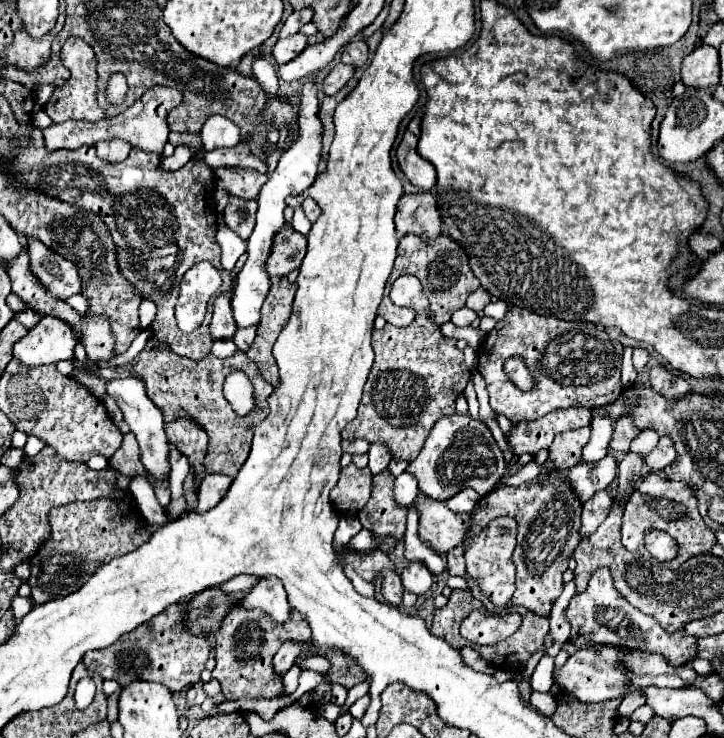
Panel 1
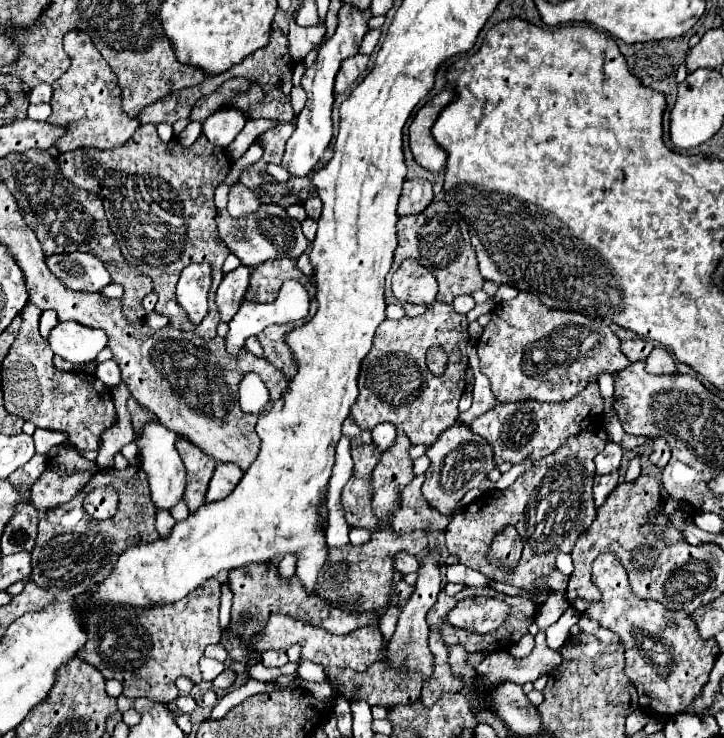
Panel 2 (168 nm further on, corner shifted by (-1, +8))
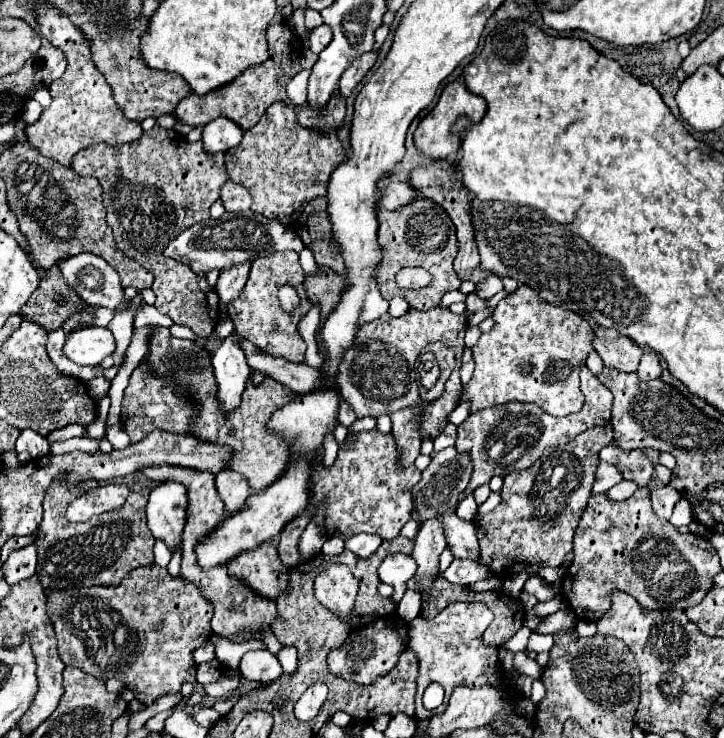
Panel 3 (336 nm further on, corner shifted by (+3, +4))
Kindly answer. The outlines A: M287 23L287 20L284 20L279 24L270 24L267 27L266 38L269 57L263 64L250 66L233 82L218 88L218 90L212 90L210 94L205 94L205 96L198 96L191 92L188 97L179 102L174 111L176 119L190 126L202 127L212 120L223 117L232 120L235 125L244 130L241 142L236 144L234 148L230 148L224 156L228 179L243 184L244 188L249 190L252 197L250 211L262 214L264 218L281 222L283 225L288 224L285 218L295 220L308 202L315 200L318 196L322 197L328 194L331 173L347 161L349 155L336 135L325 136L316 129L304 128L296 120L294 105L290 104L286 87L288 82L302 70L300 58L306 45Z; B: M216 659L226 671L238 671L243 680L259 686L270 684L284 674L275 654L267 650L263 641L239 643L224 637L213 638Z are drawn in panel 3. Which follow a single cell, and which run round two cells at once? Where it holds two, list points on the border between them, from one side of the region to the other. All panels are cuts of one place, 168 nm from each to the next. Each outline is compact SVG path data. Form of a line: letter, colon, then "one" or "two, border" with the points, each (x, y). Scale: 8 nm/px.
A: two, border (289, 103), (280, 100), (271, 103), (258, 121), (244, 130)
B: two, border (265, 649), (249, 650), (240, 659), (237, 667), (238, 670)

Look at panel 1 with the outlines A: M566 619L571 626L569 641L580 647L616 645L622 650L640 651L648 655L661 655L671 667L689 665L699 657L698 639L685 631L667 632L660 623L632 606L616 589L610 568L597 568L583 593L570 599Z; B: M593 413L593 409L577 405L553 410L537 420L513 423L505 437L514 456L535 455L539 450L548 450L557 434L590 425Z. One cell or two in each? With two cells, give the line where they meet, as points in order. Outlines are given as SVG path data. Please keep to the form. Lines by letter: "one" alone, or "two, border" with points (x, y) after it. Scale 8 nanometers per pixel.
A: one
B: one

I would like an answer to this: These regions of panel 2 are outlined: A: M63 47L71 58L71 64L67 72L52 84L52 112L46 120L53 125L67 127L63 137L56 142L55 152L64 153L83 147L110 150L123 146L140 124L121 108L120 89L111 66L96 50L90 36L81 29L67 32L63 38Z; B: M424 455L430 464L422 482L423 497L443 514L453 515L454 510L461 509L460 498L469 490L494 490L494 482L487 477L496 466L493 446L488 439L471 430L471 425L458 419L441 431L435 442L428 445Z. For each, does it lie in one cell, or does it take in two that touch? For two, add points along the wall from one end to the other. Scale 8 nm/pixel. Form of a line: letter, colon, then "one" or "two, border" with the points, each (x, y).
A: one
B: one

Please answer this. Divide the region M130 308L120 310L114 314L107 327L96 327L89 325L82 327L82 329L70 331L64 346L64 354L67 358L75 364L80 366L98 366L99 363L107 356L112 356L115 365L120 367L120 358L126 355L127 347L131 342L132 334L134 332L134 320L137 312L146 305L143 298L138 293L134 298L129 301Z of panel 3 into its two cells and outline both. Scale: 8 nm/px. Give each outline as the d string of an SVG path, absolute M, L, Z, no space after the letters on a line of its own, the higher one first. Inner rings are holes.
M138 293L129 301L130 308L120 310L114 314L114 317L109 322L106 328L111 330L116 340L116 350L112 355L115 365L120 367L120 358L126 355L127 347L131 342L132 334L134 332L134 320L137 312L146 305L143 298Z
M89 325L70 331L64 346L64 354L80 366L98 366L116 350L116 340L106 327Z

